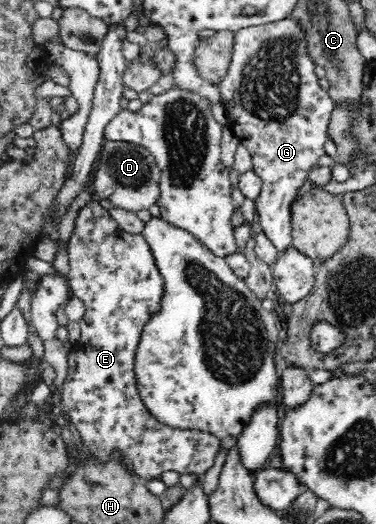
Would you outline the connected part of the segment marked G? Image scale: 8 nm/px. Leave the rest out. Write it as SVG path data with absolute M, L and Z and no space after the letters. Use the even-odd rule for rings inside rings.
M290 16L281 21L251 25L235 31L230 67L225 78L217 84L223 98L221 104L226 113L226 125L231 128L240 144L249 150L252 170L261 178L262 188L253 203L259 212L259 225L279 255L292 247L292 204L308 184L309 169L317 164L321 155L326 154L324 145L330 138L328 127L335 107L329 94L319 86L315 68L316 64L307 53L305 32Z

